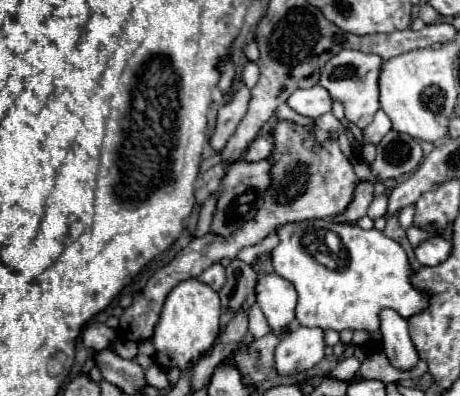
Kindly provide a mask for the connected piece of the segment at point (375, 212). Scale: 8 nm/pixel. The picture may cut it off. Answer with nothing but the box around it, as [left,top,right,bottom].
[367,188,391,218]

